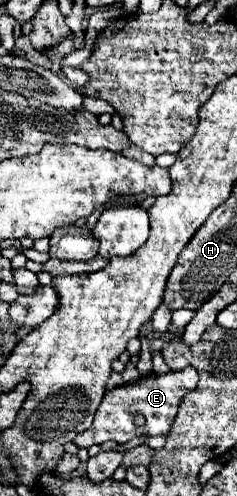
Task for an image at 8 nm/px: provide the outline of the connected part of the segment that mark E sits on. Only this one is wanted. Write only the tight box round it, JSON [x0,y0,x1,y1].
[73,366,197,448]

